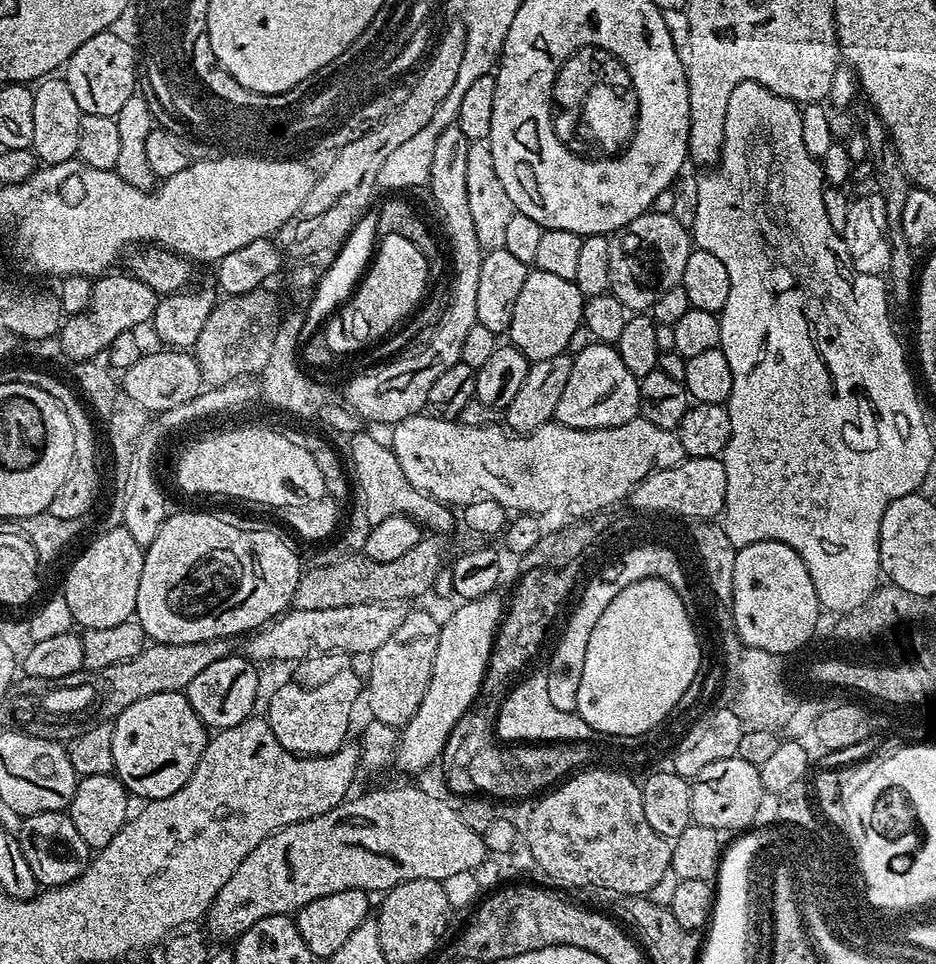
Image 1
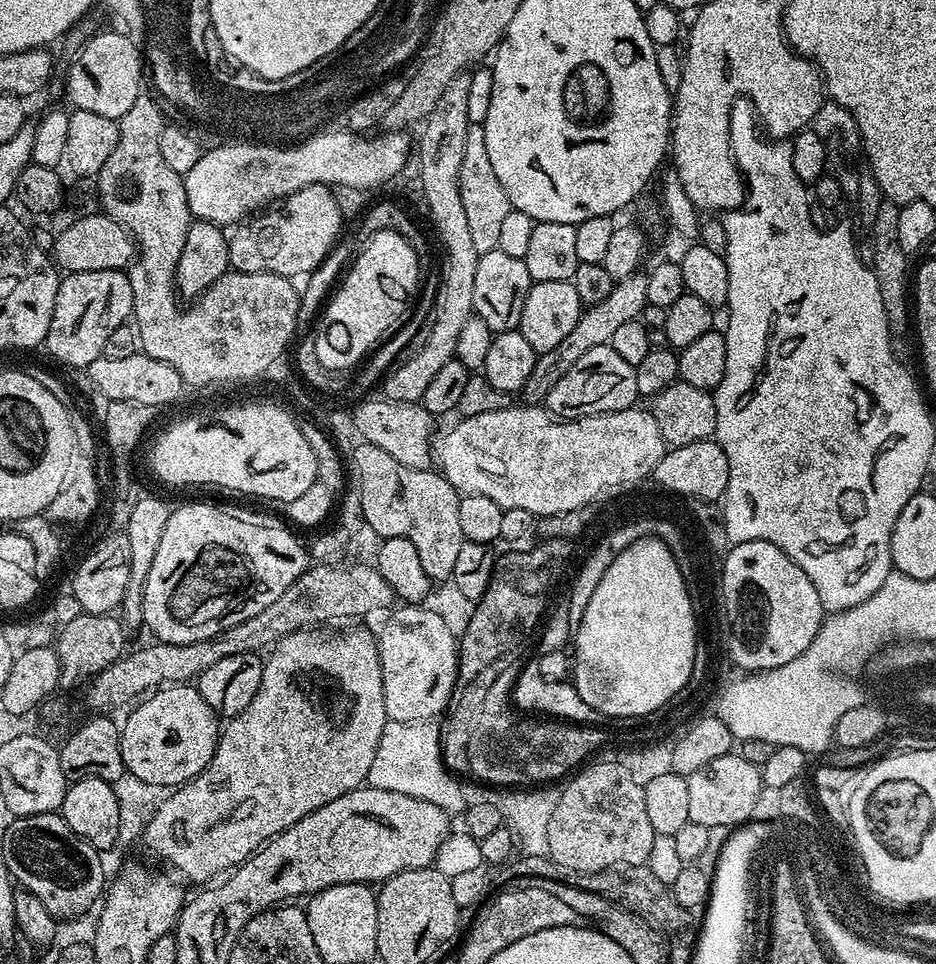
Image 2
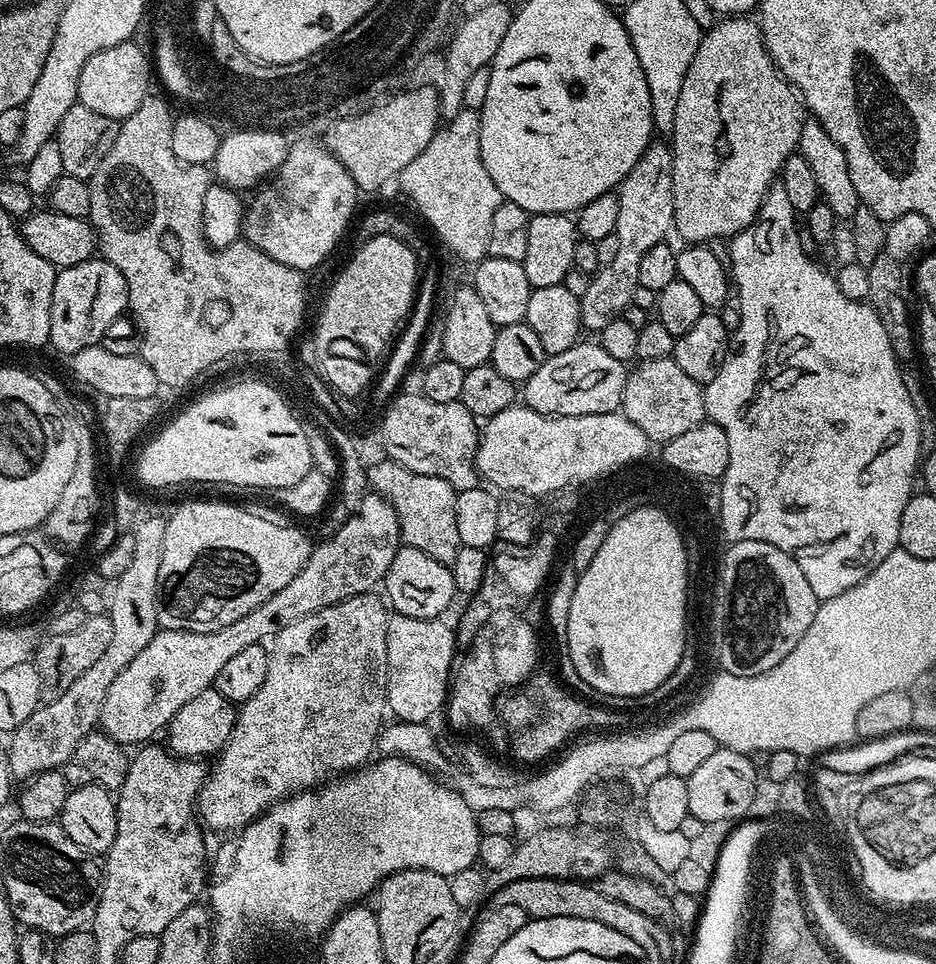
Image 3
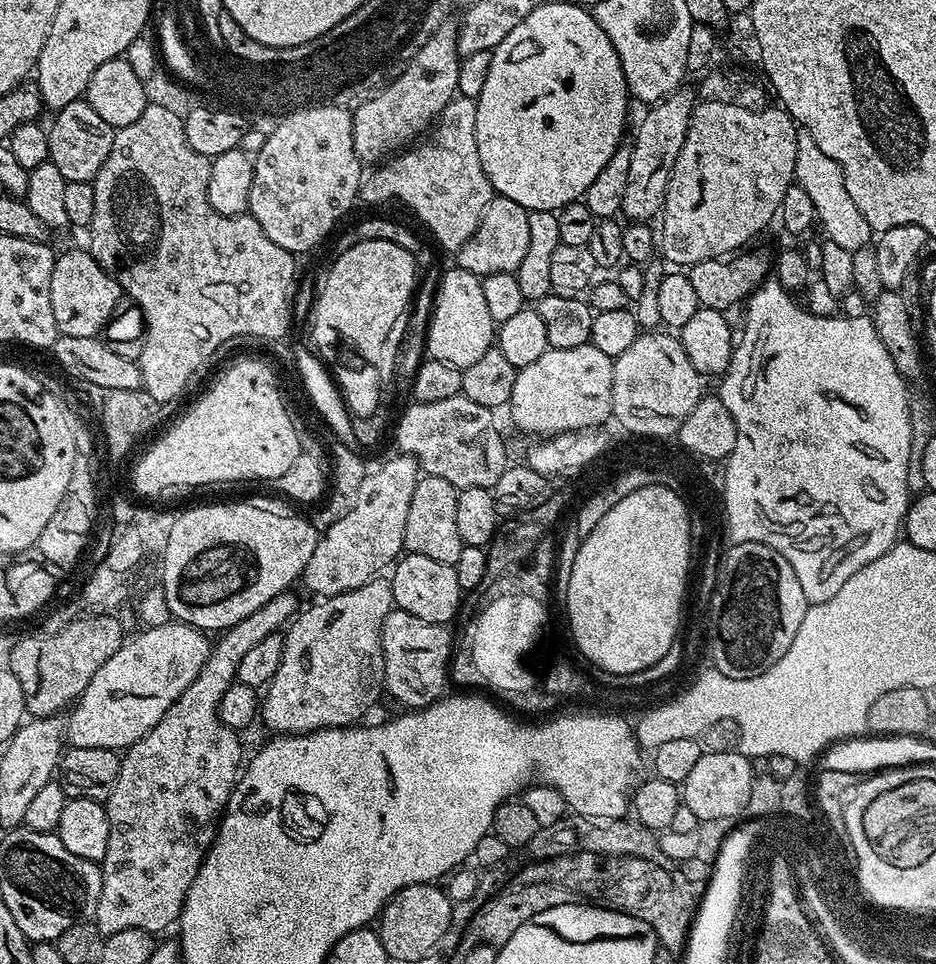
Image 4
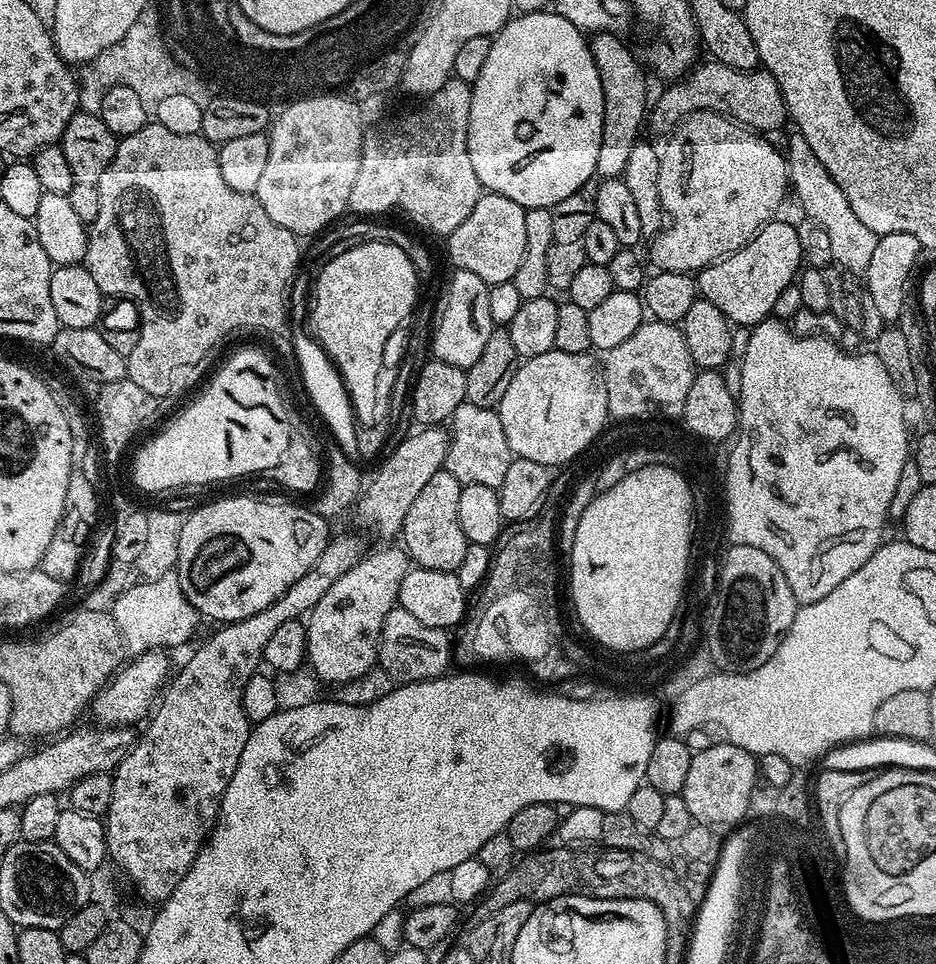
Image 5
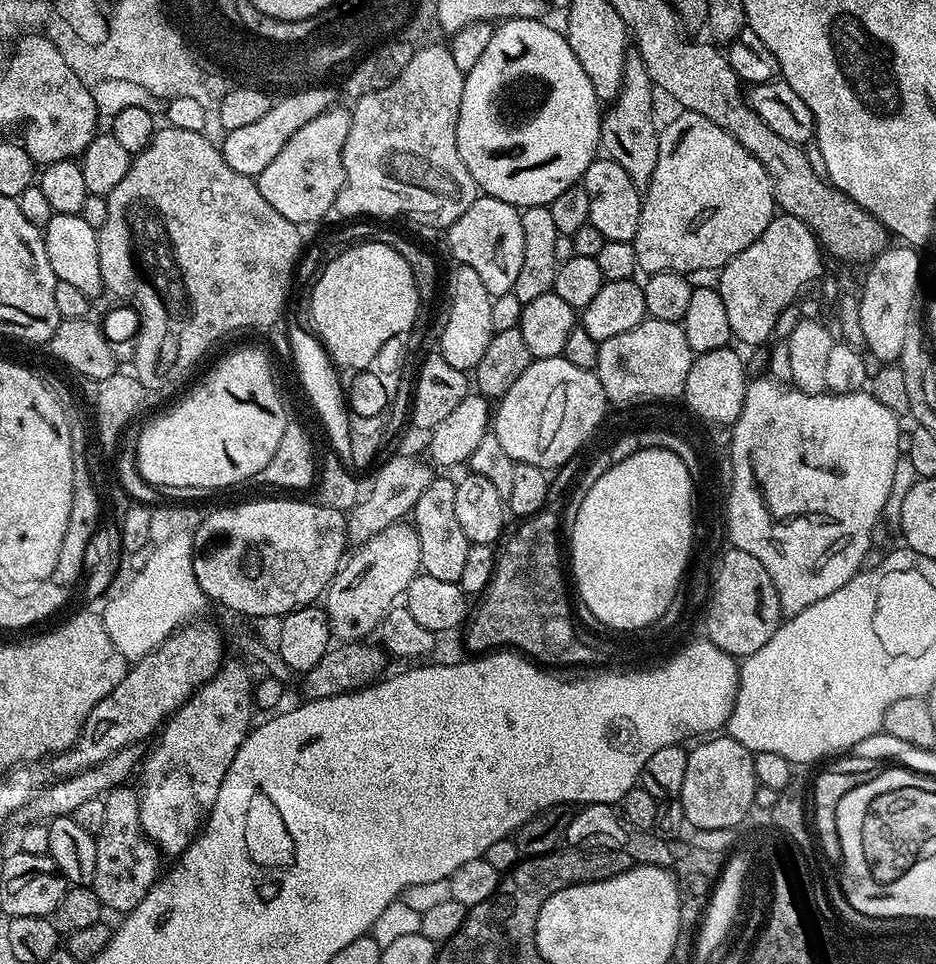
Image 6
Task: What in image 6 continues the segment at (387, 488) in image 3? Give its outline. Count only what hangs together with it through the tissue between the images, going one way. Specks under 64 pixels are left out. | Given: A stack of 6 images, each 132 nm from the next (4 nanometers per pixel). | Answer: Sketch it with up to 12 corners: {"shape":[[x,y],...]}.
{"shape":[[437,475],[412,507],[420,567],[459,584],[469,542],[456,480]]}

